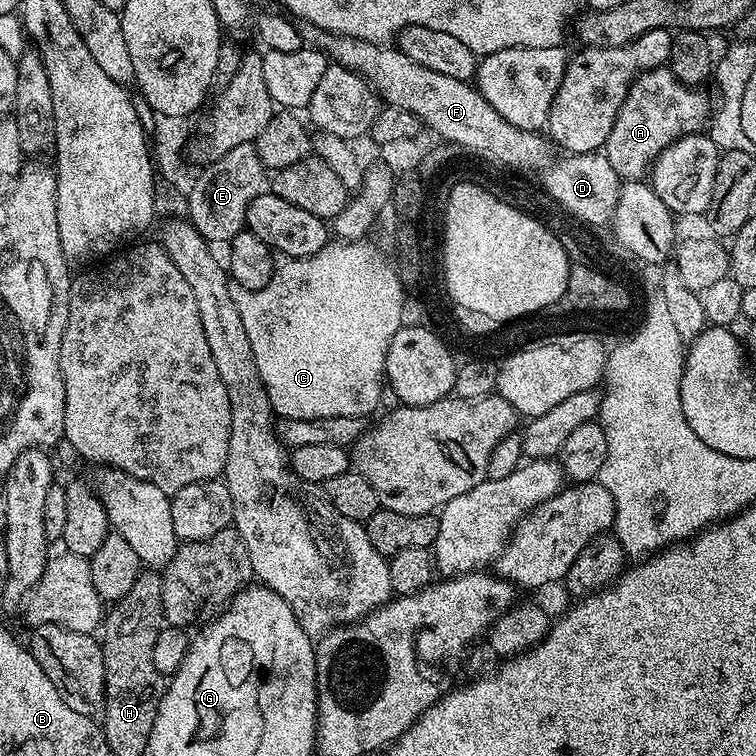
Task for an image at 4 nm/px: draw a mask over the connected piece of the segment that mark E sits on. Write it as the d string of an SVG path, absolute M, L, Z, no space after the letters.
M255 143L234 146L234 150L226 150L226 154L222 154L222 158L211 161L205 168L208 169L201 176L195 177L193 188L187 195L188 212L186 216L190 223L196 227L198 234L202 234L202 238L207 240L209 245L217 246L216 244L221 244L221 246L224 246L232 241L239 232L245 231L246 210L250 202L265 191L266 169L262 158L258 158Z

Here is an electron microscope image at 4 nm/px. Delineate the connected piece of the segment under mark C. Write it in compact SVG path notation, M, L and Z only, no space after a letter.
M333 243L327 248L318 250L318 254L310 254L309 256L298 256L295 258L288 258L283 261L285 264L281 263L277 267L276 271L273 272L270 282L266 282L266 286L262 286L262 290L246 290L242 286L237 284L231 285L232 290L232 301L234 306L238 310L238 318L242 318L242 326L246 326L246 338L250 338L250 350L254 350L254 362L258 366L258 374L262 378L262 382L266 386L266 394L270 398L272 407L274 409L275 415L280 418L292 418L293 416L337 416L338 414L346 414L347 416L364 416L366 410L364 408L376 408L380 404L380 391L385 391L386 380L382 375L382 361L386 358L386 350L388 349L388 338L394 333L396 329L399 328L397 314L400 312L400 302L398 296L396 295L396 290L392 285L392 280L389 278L388 272L381 266L381 264L376 259L373 251L369 250L367 246L362 246L360 244L351 244L351 246L344 246L343 244Z

